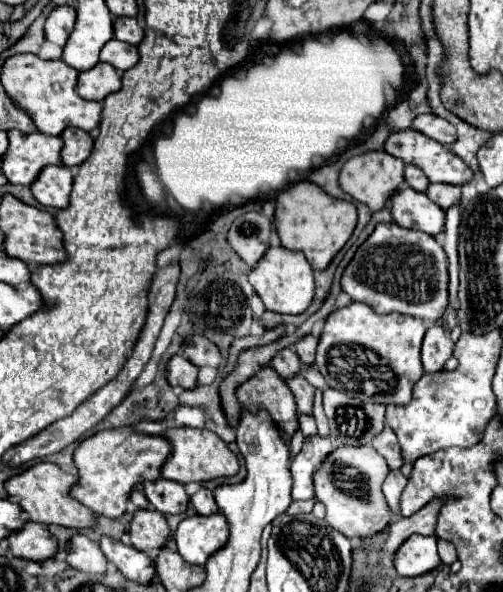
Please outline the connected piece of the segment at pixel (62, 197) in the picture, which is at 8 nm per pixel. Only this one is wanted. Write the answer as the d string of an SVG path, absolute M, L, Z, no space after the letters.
M48 166L30 188L42 206L64 210L70 202L72 172L68 166Z

